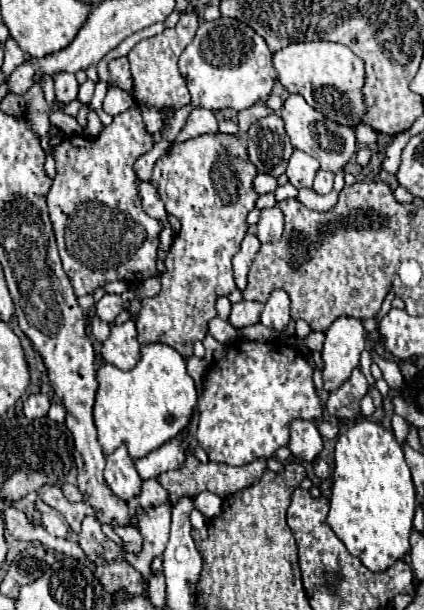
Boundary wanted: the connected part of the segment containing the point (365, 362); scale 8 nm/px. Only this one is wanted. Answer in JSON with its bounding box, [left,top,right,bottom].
[359,348,376,386]

